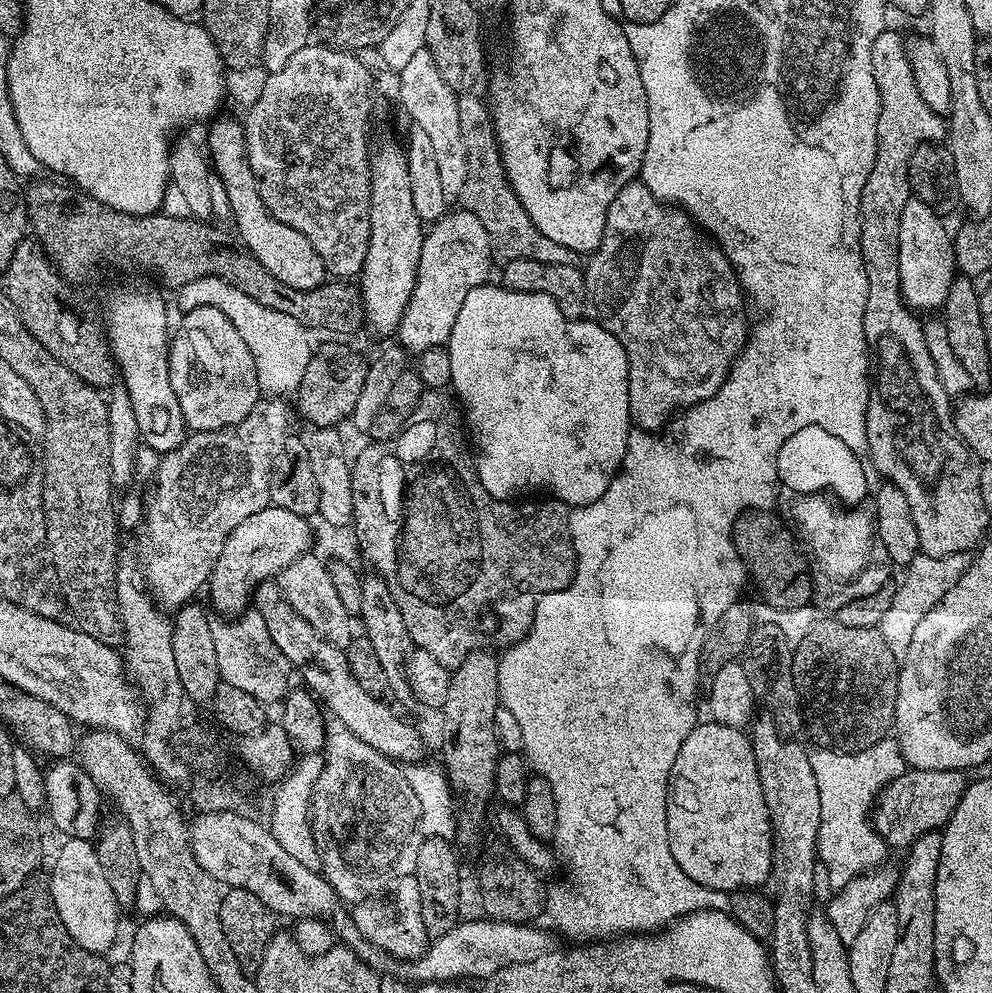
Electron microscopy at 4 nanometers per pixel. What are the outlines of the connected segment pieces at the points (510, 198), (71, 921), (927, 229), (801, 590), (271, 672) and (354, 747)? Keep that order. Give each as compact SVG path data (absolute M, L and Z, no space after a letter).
M471 91L459 93L456 97L462 142L466 142L466 182L460 191L459 207L474 214L474 218L486 226L492 259L501 265L510 263L514 258L530 258L534 262L550 262L556 266L579 265L581 253L546 238L546 234L534 226L530 214L526 214L504 173L500 145L496 142L496 131L485 97L476 95L475 91Z
M65 839L63 843L50 871L58 918L62 918L62 926L66 926L70 938L74 938L82 950L107 953L107 948L116 940L122 915L114 890L110 890L110 878L106 878L106 870L102 862L98 862L96 846L92 840Z
M909 199L902 209L900 219L900 289L907 300L909 308L941 307L947 298L950 278L957 275L956 246L950 242L950 232L940 221L939 211L933 205L925 204L922 200Z
M775 511L745 512L733 524L731 534L732 545L738 550L751 583L753 580L757 590L764 595L768 608L807 608L812 604L812 573L809 561L793 529Z
M256 607L245 608L229 622L220 618L210 619L210 634L214 637L214 650L218 653L218 670L223 683L246 690L265 706L272 706L275 700L276 703L283 701L290 688L290 665L282 650L274 646L274 638L270 638L270 630L266 630L266 622Z
M334 718L329 719L329 724L327 721L323 725L323 730L324 765L322 774L318 774L313 782L310 795L311 831L320 859L319 871L345 905L355 906L380 894L384 880L392 886L403 877L415 875L418 846L422 839L420 817L416 815L420 808L414 790L410 788L410 782L405 776L405 769L397 761L383 756L381 752L374 750L374 746L366 746L366 742L358 738L358 734L354 734Z

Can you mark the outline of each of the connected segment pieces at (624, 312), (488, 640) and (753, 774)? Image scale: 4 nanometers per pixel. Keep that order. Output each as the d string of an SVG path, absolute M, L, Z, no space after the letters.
M633 182L630 184L623 184L618 190L618 194L614 198L614 202L610 202L610 210L606 214L606 230L602 234L602 242L596 248L596 251L587 257L586 263L583 265L582 271L584 274L584 281L586 282L586 306L584 307L584 316L587 319L594 321L598 326L602 326L602 330L610 330L610 334L614 334L614 338L618 338L618 342L622 342L622 350L626 350L626 362L628 363L628 393L630 394L630 414L632 415L633 425L639 426L644 430L660 430L660 428L669 423L677 414L684 411L686 408L691 408L692 405L702 402L706 398L710 398L722 386L722 382L728 376L728 371L732 369L732 364L740 356L744 350L744 343L748 340L748 333L750 331L750 319L744 313L744 300L746 304L746 296L740 287L739 280L736 279L736 272L732 269L732 263L729 262L728 257L725 256L723 248L717 246L715 243L709 242L706 239L705 233L694 223L693 217L687 211L681 210L676 206L669 206L658 198L654 198L654 194L650 194L650 190L643 182Z
M425 390L408 425L392 440L368 442L368 445L357 456L354 456L351 465L356 472L365 472L369 476L375 474L376 480L380 480L378 472L394 472L392 476L396 476L394 478L396 486L402 486L404 524L400 541L397 544L397 569L394 570L392 577L402 590L406 590L408 598L402 598L402 602L404 604L410 602L410 604L408 606L398 606L398 610L402 610L402 622L406 622L406 630L410 634L413 645L419 651L430 654L433 658L438 658L438 662L442 662L444 668L449 670L456 668L471 652L503 650L517 644L519 640L523 640L532 628L537 600L546 595L547 592L557 592L566 586L570 586L570 582L576 577L576 551L574 550L572 535L568 529L569 505L555 498L548 498L545 499L545 504L528 504L525 508L519 508L516 502L499 500L490 494L486 494L486 490L476 473L473 453L466 443L466 428L462 423L461 413L458 411L453 397L447 391Z
M698 726L690 730L678 758L674 758L668 779L666 830L670 834L670 854L682 866L686 878L694 878L715 892L733 893L742 888L759 889L772 874L772 823L758 782L758 766L747 731L738 728Z

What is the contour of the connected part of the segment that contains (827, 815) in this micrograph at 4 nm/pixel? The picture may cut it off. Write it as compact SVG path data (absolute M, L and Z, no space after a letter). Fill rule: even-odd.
M884 737L873 746L858 752L840 752L836 749L819 747L810 754L821 799L819 819L817 859L826 868L826 882L837 888L845 886L851 876L878 861L880 846L885 844L872 821L872 811L881 792L894 778L908 770L900 745L891 737ZM860 846L878 846L864 848ZM864 856L864 858L862 858Z

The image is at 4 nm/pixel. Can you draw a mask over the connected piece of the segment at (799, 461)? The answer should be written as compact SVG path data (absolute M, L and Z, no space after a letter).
M803 427L782 444L776 459L779 485L790 492L814 496L816 492L830 490L845 507L859 507L870 489L858 458L844 445L818 428Z

